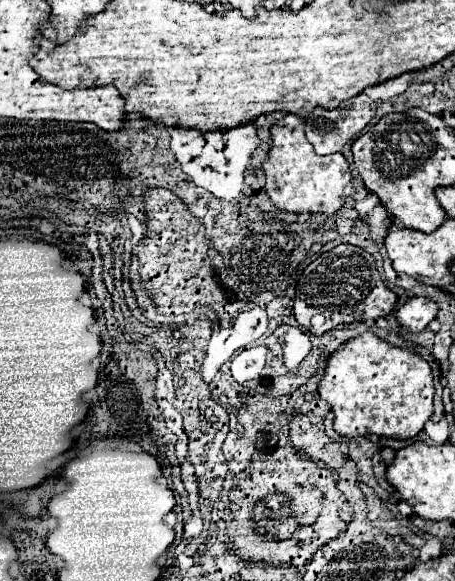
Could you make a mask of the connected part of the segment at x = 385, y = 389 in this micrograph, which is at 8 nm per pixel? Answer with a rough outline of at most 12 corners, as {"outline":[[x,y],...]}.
{"outline":[[363,333],[331,353],[319,395],[343,437],[411,439],[433,369]]}

